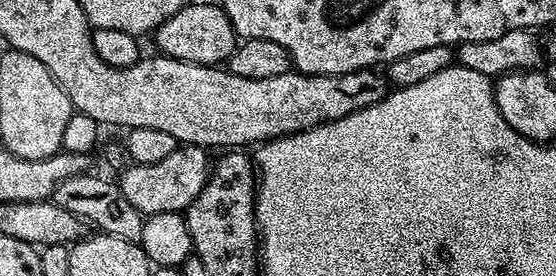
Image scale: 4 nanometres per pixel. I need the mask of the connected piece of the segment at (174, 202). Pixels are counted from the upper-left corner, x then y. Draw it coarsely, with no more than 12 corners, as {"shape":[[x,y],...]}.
{"shape":[[181,146],[119,172],[141,215],[187,212],[202,193],[209,152]]}

